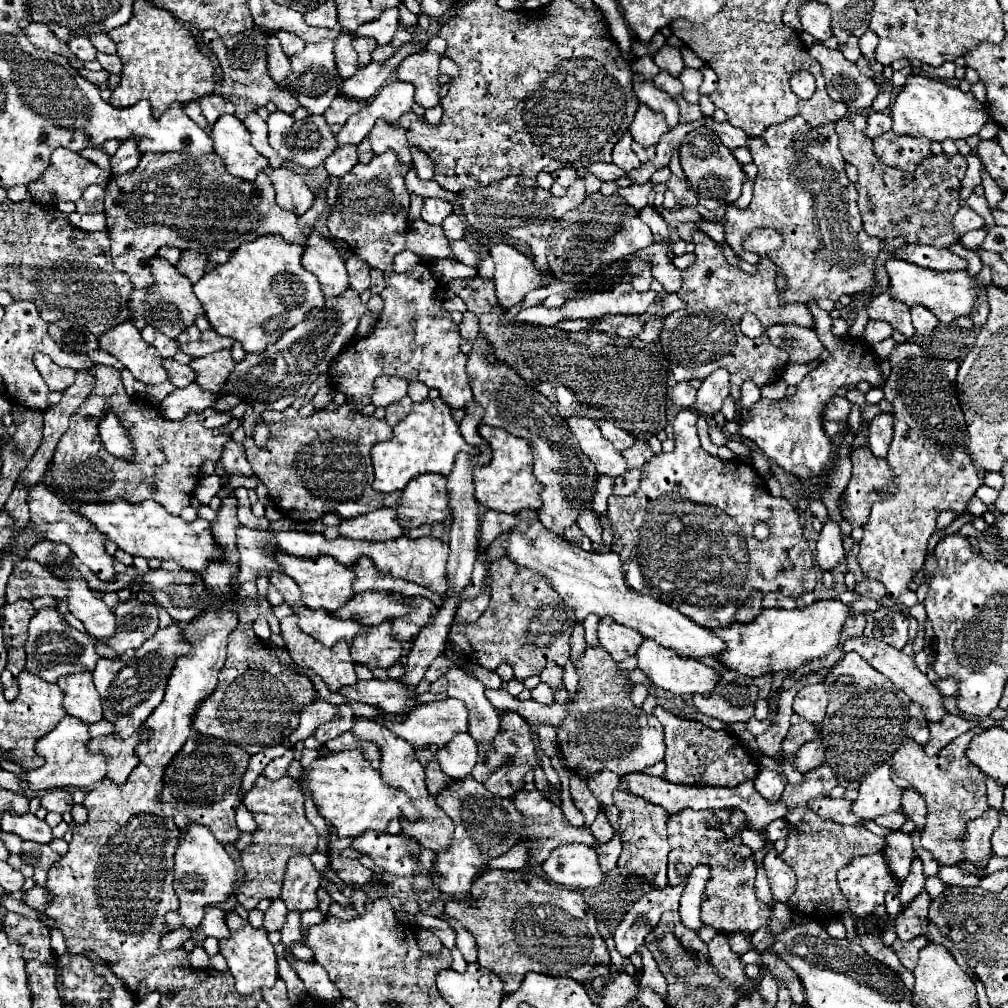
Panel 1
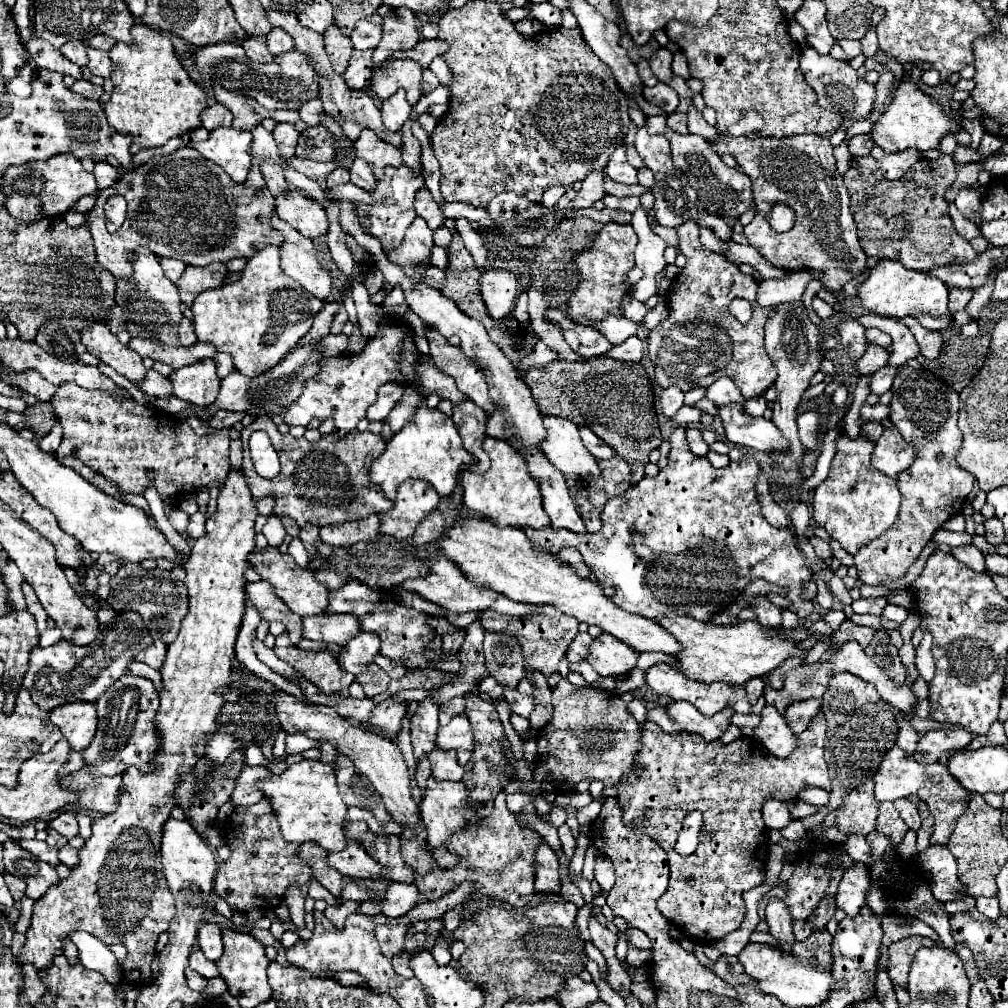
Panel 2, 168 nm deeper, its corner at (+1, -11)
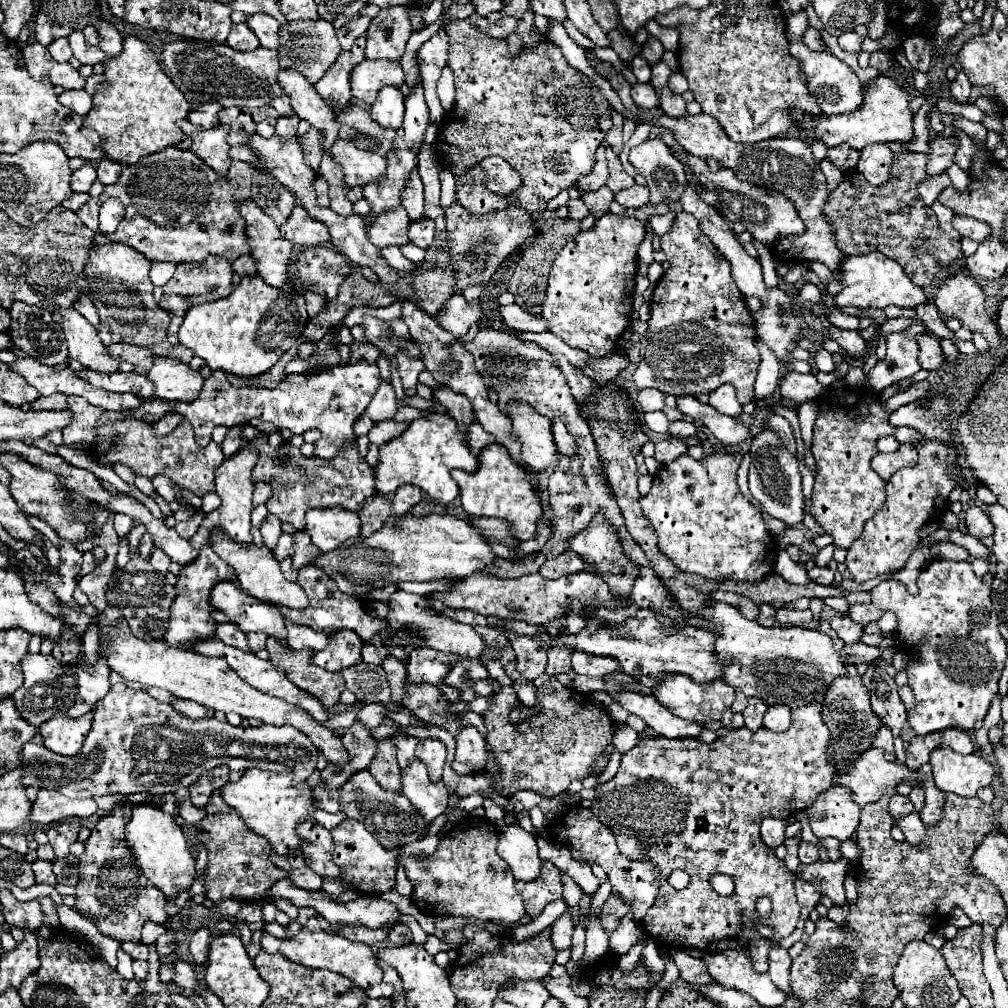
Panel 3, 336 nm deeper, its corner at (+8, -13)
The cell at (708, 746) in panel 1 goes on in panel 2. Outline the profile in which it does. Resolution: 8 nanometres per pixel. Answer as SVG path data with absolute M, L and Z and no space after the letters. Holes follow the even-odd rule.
M819 713L815 721L811 721L811 725L799 735L797 749L787 759L779 759L767 753L767 749L763 749L763 745L759 745L755 737L739 737L733 743L723 745L721 739L703 741L703 737L681 731L675 735L667 735L653 721L647 721L643 725L643 739L641 739L643 747L639 751L641 761L635 761L633 773L617 785L619 789L617 799L623 807L625 825L631 825L647 833L667 851L671 877L667 891L657 901L657 907L667 917L669 923L677 925L695 943L713 943L723 935L739 929L745 919L745 901L741 895L763 884L765 869L761 857L767 857L769 853L767 829L761 819L763 801L767 797L775 797L781 801L793 799L803 787L821 787L825 791L831 791L829 767L823 757L827 737L825 731L827 723L823 713ZM693 809L703 809L703 837L699 837L697 851L689 857L683 857L673 849L677 835L681 831L681 821Z

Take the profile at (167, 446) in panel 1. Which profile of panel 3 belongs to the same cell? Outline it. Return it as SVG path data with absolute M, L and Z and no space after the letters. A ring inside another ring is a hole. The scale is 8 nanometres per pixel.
M68 397L68 409L74 413L74 421L62 431L64 443L68 447L74 447L76 443L92 445L98 453L100 465L112 467L116 461L120 461L128 465L136 475L144 475L144 477L166 475L172 481L176 481L180 487L192 491L198 497L214 491L214 471L224 461L222 447L214 441L210 441L208 447L200 447L194 441L192 425L186 419L182 419L180 425L168 437L156 437L152 433L152 425L138 419L126 419L126 421L108 423L104 427L96 427L96 421L100 419L102 409L90 405L82 397Z

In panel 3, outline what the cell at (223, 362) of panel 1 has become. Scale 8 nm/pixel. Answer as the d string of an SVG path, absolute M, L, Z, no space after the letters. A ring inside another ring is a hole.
M156 357L146 377L154 383L152 397L162 401L192 403L204 385L204 379L200 379L198 371L190 369L188 365L176 359L166 359L166 357Z

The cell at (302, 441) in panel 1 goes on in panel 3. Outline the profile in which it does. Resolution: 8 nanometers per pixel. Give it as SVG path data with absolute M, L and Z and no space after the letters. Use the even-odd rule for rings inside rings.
M260 433L252 445L260 451L258 463L254 467L254 481L264 481L272 485L272 499L266 503L268 511L280 517L286 523L292 523L298 531L304 529L304 515L312 507L334 507L340 505L350 511L358 511L366 497L372 497L376 493L374 489L374 469L366 463L364 457L360 457L356 443L348 443L342 447L340 455L334 459L320 459L320 457L302 457L298 447L292 447L290 443L280 445L278 449L272 449L268 445L268 439L264 433Z

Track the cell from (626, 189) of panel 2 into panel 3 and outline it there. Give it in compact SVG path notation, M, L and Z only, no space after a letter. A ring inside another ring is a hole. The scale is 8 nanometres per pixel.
M634 185L632 189L626 189L626 191L616 193L616 201L620 205L624 205L624 207L638 209L638 207L642 207L642 205L646 205L650 201L650 191L648 191L648 187Z

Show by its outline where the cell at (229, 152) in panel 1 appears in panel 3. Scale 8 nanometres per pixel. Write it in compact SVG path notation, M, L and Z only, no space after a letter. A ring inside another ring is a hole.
M216 125L208 131L194 127L190 129L190 151L196 153L208 167L212 167L216 171L216 175L226 175L232 159L228 157L228 149L230 145L226 143L226 135L228 135L228 127L224 125Z

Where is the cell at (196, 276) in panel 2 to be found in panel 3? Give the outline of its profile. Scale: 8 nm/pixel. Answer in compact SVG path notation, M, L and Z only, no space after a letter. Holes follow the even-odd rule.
M210 255L204 263L180 263L180 265L176 265L174 277L162 287L164 295L162 295L158 305L168 315L184 317L186 311L190 307L194 307L194 305L228 297L230 291L232 291L232 283L230 281L232 281L232 267L230 267L230 263L226 259L216 257L216 255Z

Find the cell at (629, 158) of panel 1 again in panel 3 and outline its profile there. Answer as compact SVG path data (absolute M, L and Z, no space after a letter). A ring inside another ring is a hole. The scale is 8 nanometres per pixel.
M608 145L606 147L606 159L608 159L608 167L610 167L610 177L608 177L608 183L606 187L612 191L612 193L618 193L618 191L624 191L628 187L634 187L634 179L624 171L618 155L612 151L612 147Z

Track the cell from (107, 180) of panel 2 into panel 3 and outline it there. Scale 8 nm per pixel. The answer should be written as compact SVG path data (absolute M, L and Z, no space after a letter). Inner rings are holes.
M84 165L78 171L72 173L72 191L76 193L88 193L92 183L96 181L96 169L92 165Z

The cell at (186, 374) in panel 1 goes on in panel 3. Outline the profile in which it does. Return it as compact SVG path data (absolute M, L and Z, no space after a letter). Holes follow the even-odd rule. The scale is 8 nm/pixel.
M82 369L82 371L76 371L76 375L92 383L94 387L102 387L106 391L118 391L118 393L130 391L140 399L150 399L154 393L150 379L134 371L132 373L96 373L90 369Z

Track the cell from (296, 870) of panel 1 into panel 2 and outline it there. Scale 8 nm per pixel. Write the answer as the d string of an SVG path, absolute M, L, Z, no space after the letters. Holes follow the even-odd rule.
M289 885L289 887L287 887L285 905L289 907L291 921L293 921L299 929L305 929L305 897L301 895L301 885Z

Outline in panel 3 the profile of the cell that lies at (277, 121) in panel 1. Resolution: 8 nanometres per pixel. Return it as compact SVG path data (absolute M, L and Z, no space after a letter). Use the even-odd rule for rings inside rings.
M298 115L278 117L278 121L276 121L276 135L280 135L280 137L296 137L298 123L300 123Z

